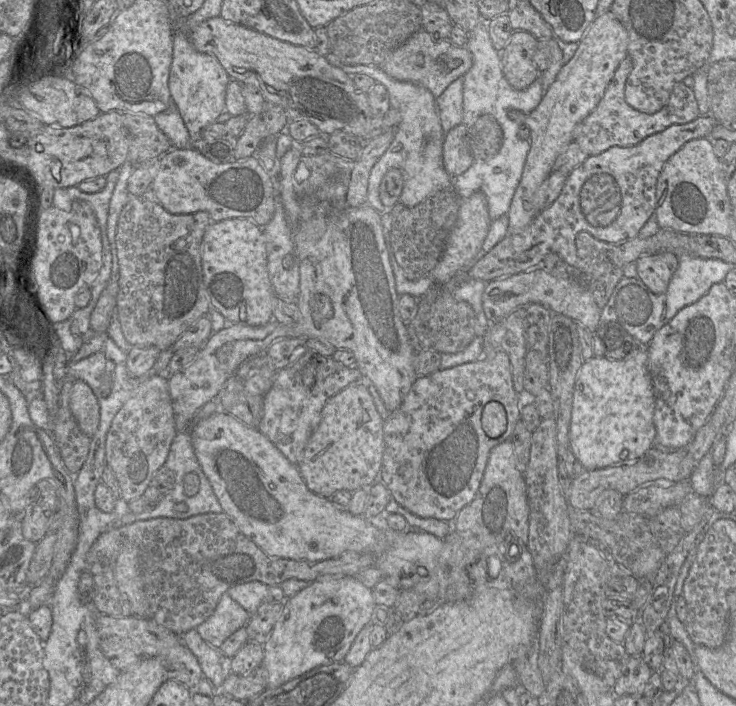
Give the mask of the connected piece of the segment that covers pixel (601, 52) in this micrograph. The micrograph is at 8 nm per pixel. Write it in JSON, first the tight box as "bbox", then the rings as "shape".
{"bbox":[508,11,628,233],"shape":[[[610,11],[595,17],[578,44],[573,58],[563,65],[538,107],[522,122],[531,131],[531,148],[508,212],[509,233],[522,231],[538,215],[534,207],[537,191],[552,173],[557,157],[575,140],[576,129],[597,107],[616,69],[628,55],[628,33]]]}

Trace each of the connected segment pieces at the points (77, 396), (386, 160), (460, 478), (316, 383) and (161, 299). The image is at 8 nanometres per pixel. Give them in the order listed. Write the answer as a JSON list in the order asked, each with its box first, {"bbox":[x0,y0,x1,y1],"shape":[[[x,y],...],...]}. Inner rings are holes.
[{"bbox":[69,381,100,438],"shape":[[[84,381],[74,382],[69,406],[80,430],[91,438],[99,426],[100,409],[92,389]]]},{"bbox":[325,52,463,300],"shape":[[[331,52],[325,57],[332,66],[341,68],[348,75],[365,74],[373,78],[377,83],[384,85],[389,93],[390,106],[401,113],[401,122],[394,133],[393,141],[374,164],[369,174],[367,203],[381,214],[383,236],[392,266],[397,294],[399,296],[408,294],[419,300],[433,287],[434,281],[430,275],[410,281],[397,263],[390,242],[392,227],[391,208],[382,204],[379,197],[379,185],[389,169],[398,168],[402,172],[404,180],[399,202],[406,207],[416,206],[437,191],[454,190],[454,178],[446,172],[443,164],[443,143],[445,134],[462,123],[463,77],[452,82],[438,98],[435,98],[425,87],[412,82],[391,78],[379,66],[344,64]]]},{"bbox":[378,350,519,521],"shape":[[[503,350],[497,351],[494,355],[482,356],[481,359],[474,362],[461,364],[445,370],[438,370],[430,375],[418,377],[405,396],[399,408],[391,412],[389,417],[384,420],[384,453],[378,480],[381,481],[389,489],[392,498],[399,505],[401,505],[412,514],[420,518],[434,518],[442,521],[452,520],[456,517],[456,515],[463,507],[468,505],[474,499],[479,489],[491,450],[498,444],[508,440],[511,437],[514,428],[519,420],[519,394],[515,391],[513,386],[511,363],[509,357]],[[491,401],[501,403],[504,406],[507,415],[507,428],[505,432],[498,438],[488,437],[484,432],[481,424],[483,409],[486,404]]]},{"bbox":[258,350,363,466],"shape":[[[312,350],[296,362],[278,371],[271,389],[263,397],[263,412],[258,430],[297,466],[307,442],[321,420],[326,402],[346,387],[361,382],[363,376],[357,367],[346,367],[332,356],[322,356]]]},{"bbox":[116,189,211,350],"shape":[[[147,189],[138,196],[129,196],[129,200],[123,207],[116,230],[116,248],[118,257],[118,293],[116,298],[116,313],[121,325],[123,335],[132,346],[150,345],[159,350],[171,348],[173,343],[199,318],[208,314],[210,300],[203,281],[201,243],[207,227],[211,224],[211,218],[206,211],[198,211],[191,214],[172,214],[166,211],[158,202],[152,189]]]}]

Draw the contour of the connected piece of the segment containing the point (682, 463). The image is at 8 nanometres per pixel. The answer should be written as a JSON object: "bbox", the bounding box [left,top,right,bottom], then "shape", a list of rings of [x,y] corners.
{"bbox":[567,447,696,510],"shape":[[[656,447],[648,449],[640,458],[630,460],[629,464],[612,465],[606,468],[585,470],[571,482],[567,502],[570,508],[580,510],[595,510],[594,506],[598,496],[606,489],[613,489],[626,496],[645,483],[659,479],[679,482],[690,480],[696,467],[696,462],[686,450],[662,451]]]}

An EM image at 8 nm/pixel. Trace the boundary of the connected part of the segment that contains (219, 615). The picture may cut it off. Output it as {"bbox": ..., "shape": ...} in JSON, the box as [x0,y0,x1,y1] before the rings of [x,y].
{"bbox":[196,592,251,648],"shape":[[[225,592],[213,613],[198,625],[196,630],[210,646],[219,648],[231,634],[245,626],[250,617],[251,615]]]}

